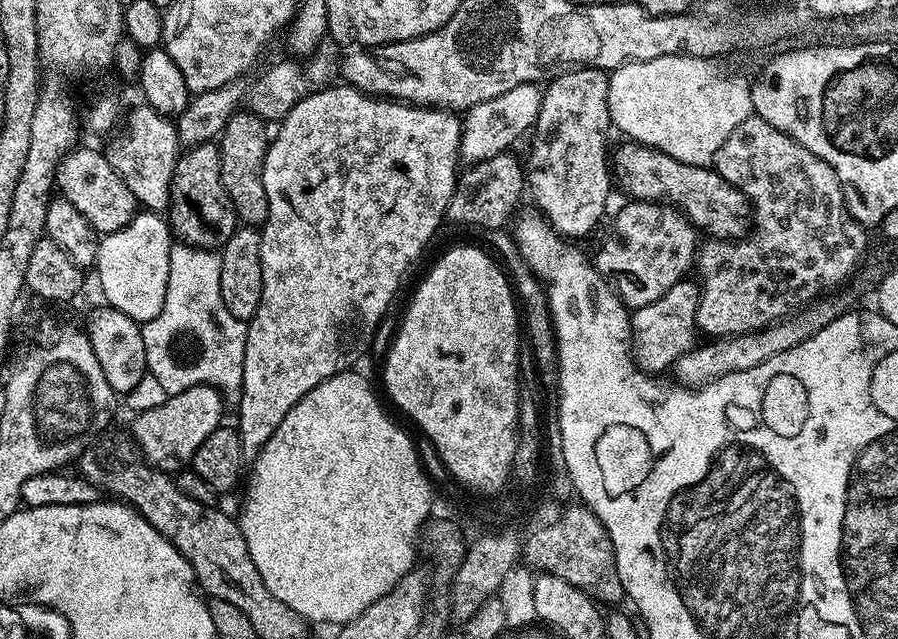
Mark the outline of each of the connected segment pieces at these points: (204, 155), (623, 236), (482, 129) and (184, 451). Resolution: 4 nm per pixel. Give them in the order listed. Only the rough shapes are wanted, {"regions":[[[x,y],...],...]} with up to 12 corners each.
{"regions":[[[191,145],[174,166],[171,231],[219,250],[236,232],[219,147]],[[632,200],[594,267],[635,310],[693,267],[697,229]],[[519,84],[467,109],[468,164],[509,151],[535,125],[542,95]],[[199,384],[135,417],[143,459],[169,474],[221,427],[225,397]]]}

